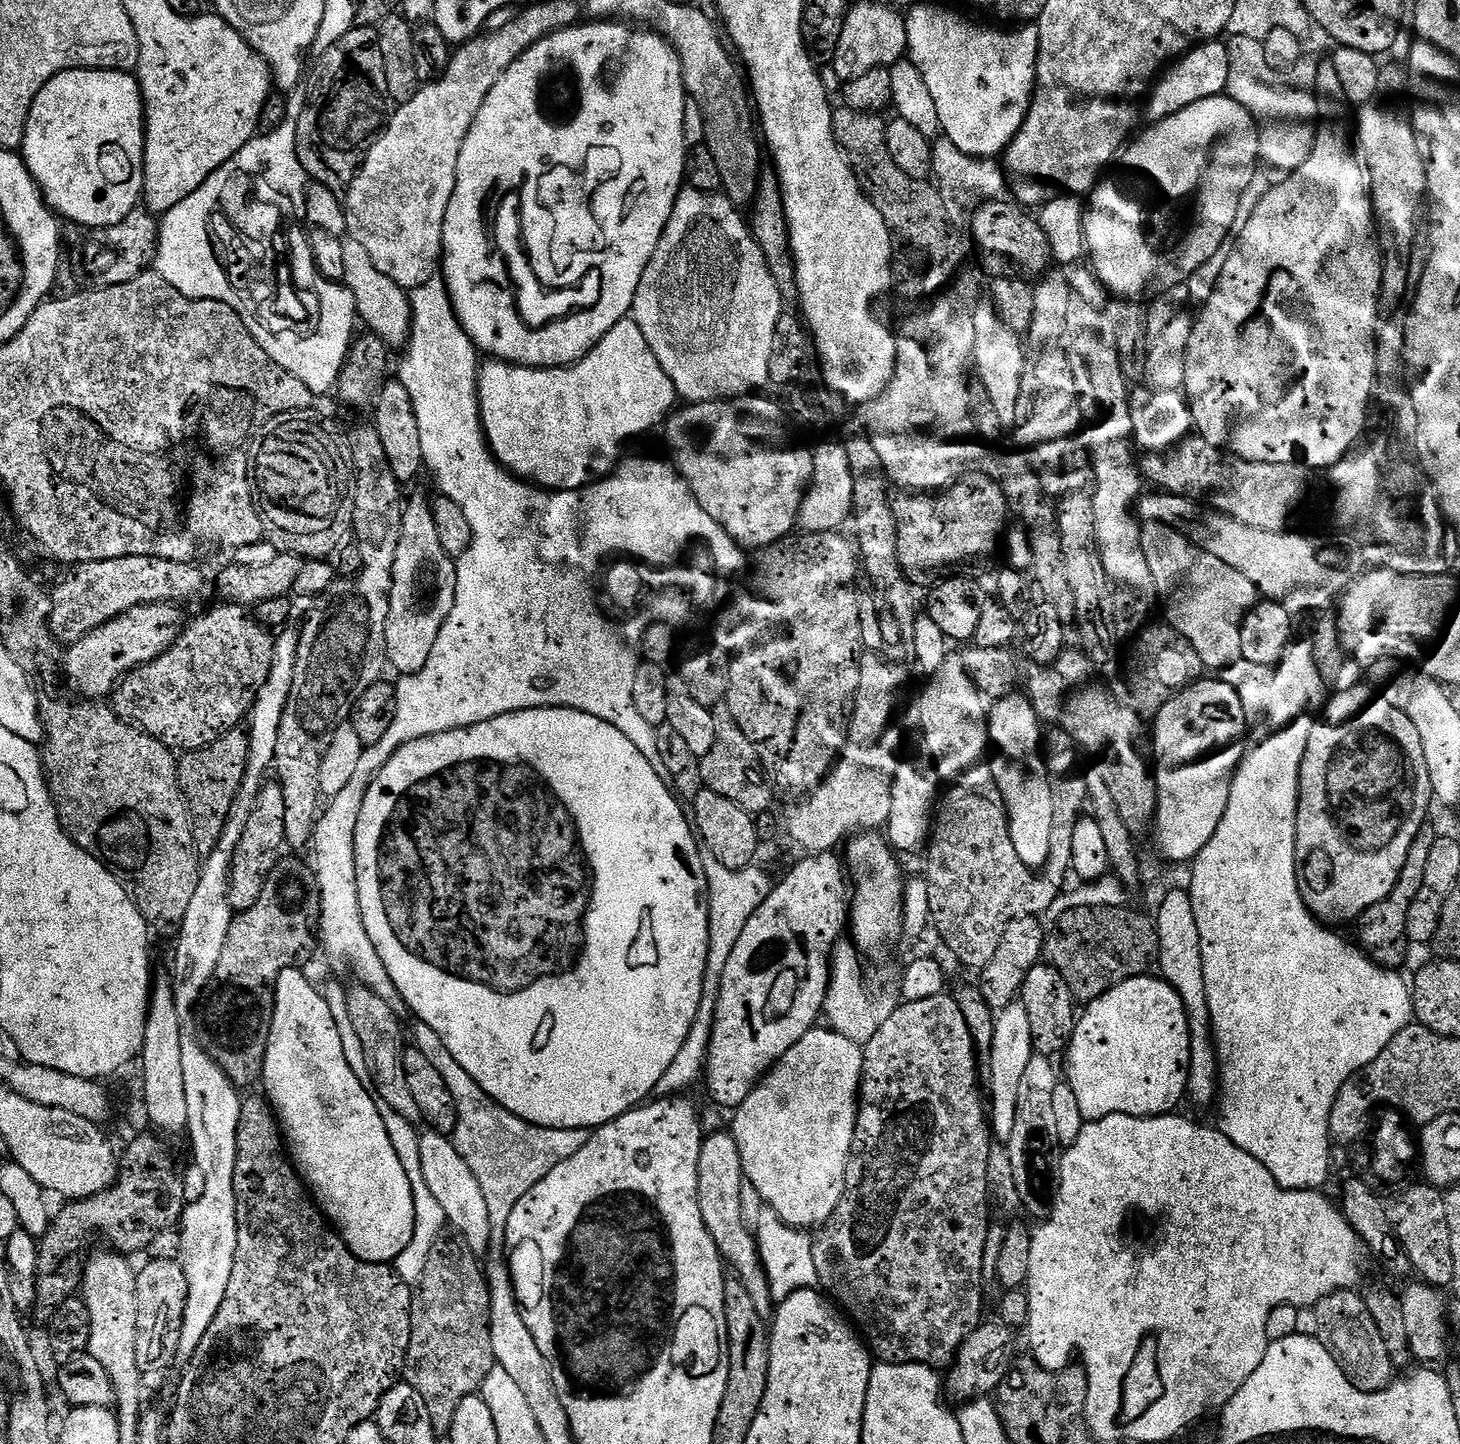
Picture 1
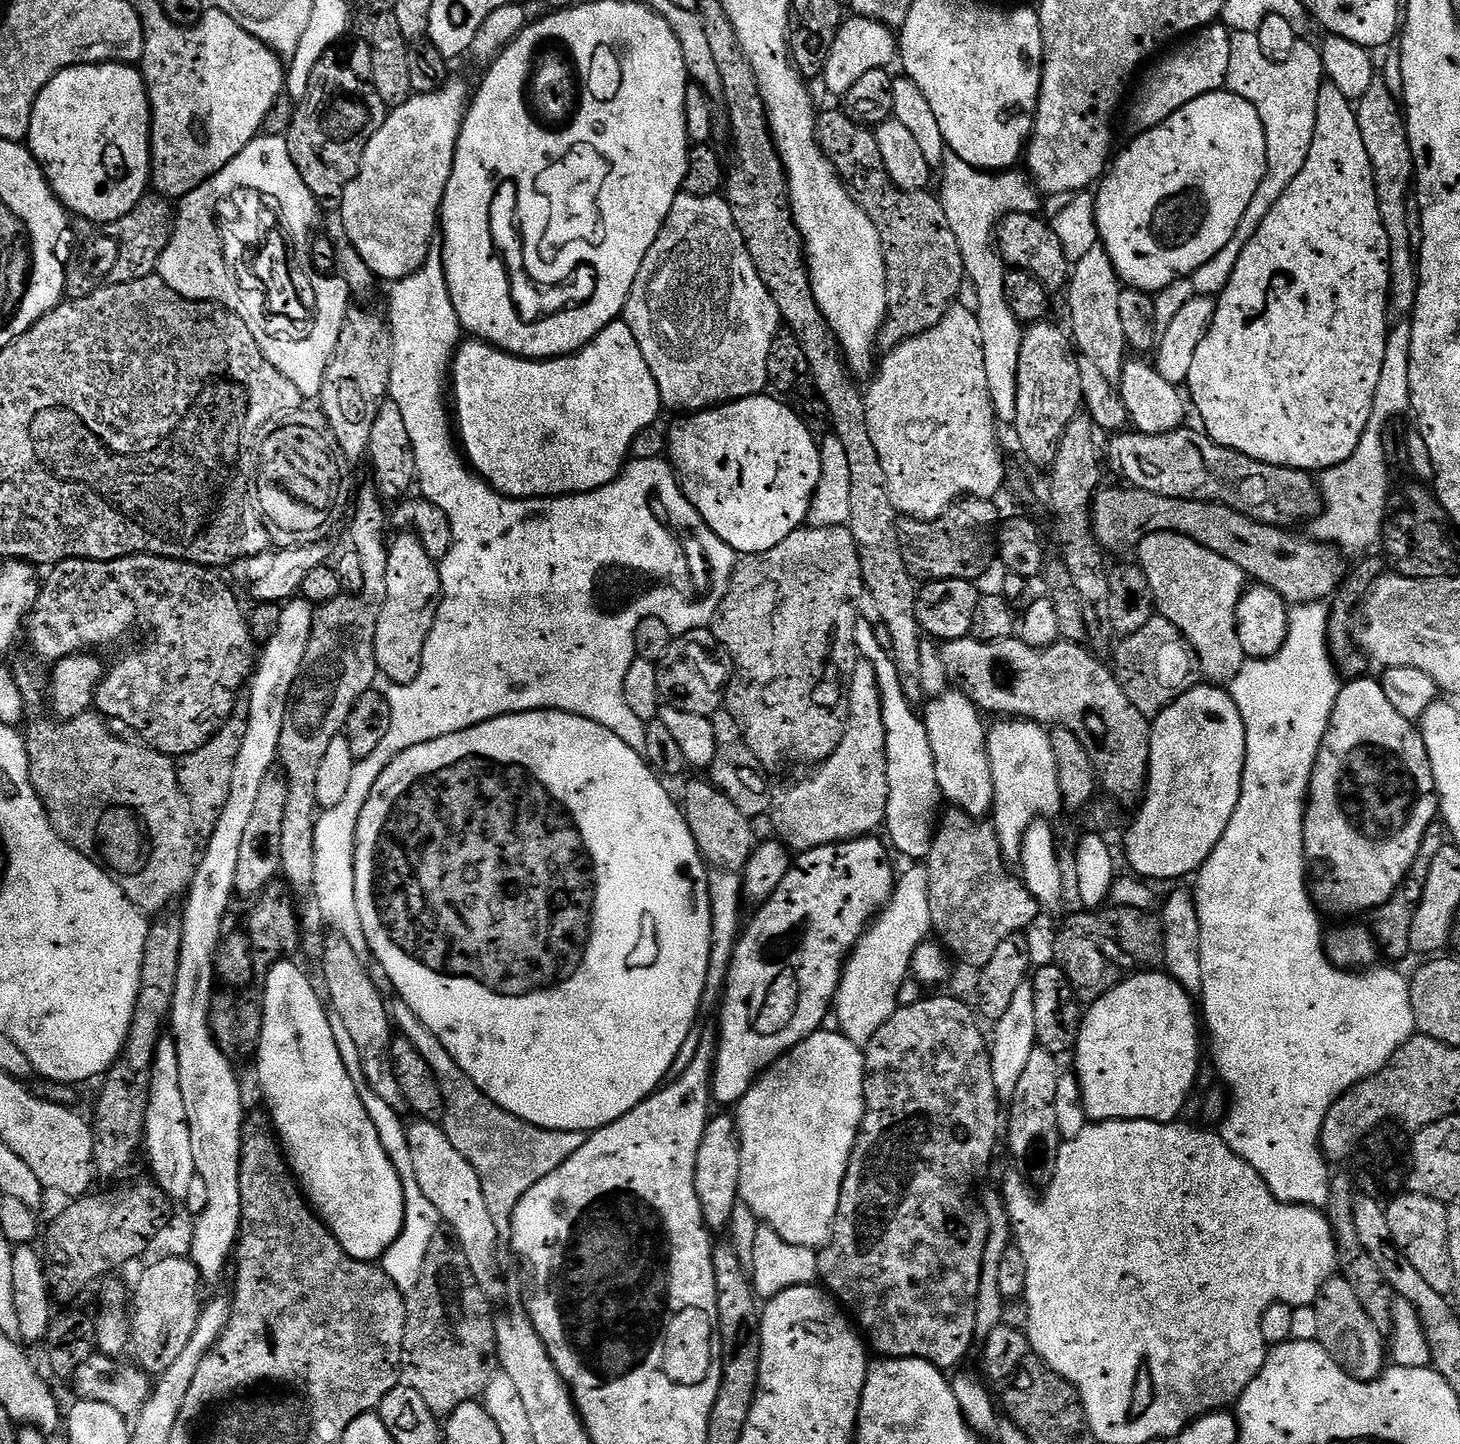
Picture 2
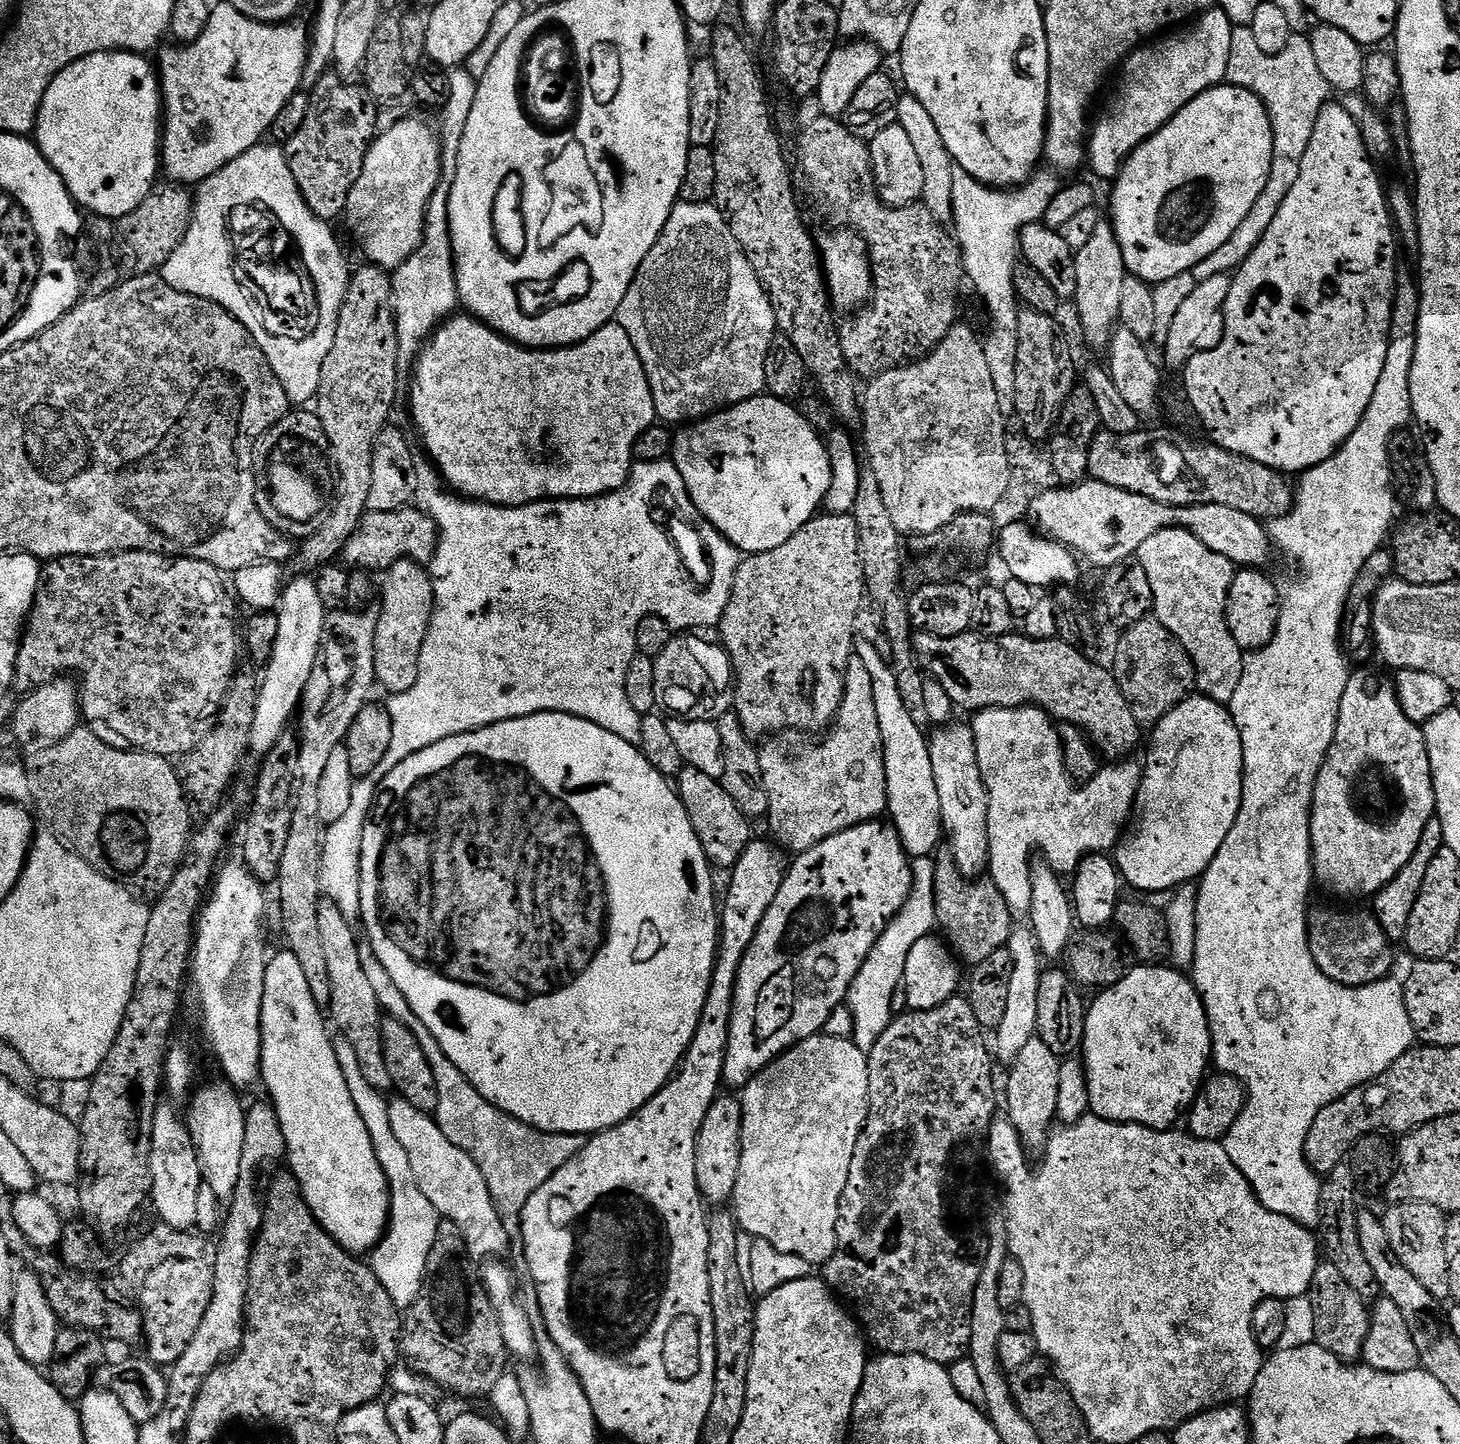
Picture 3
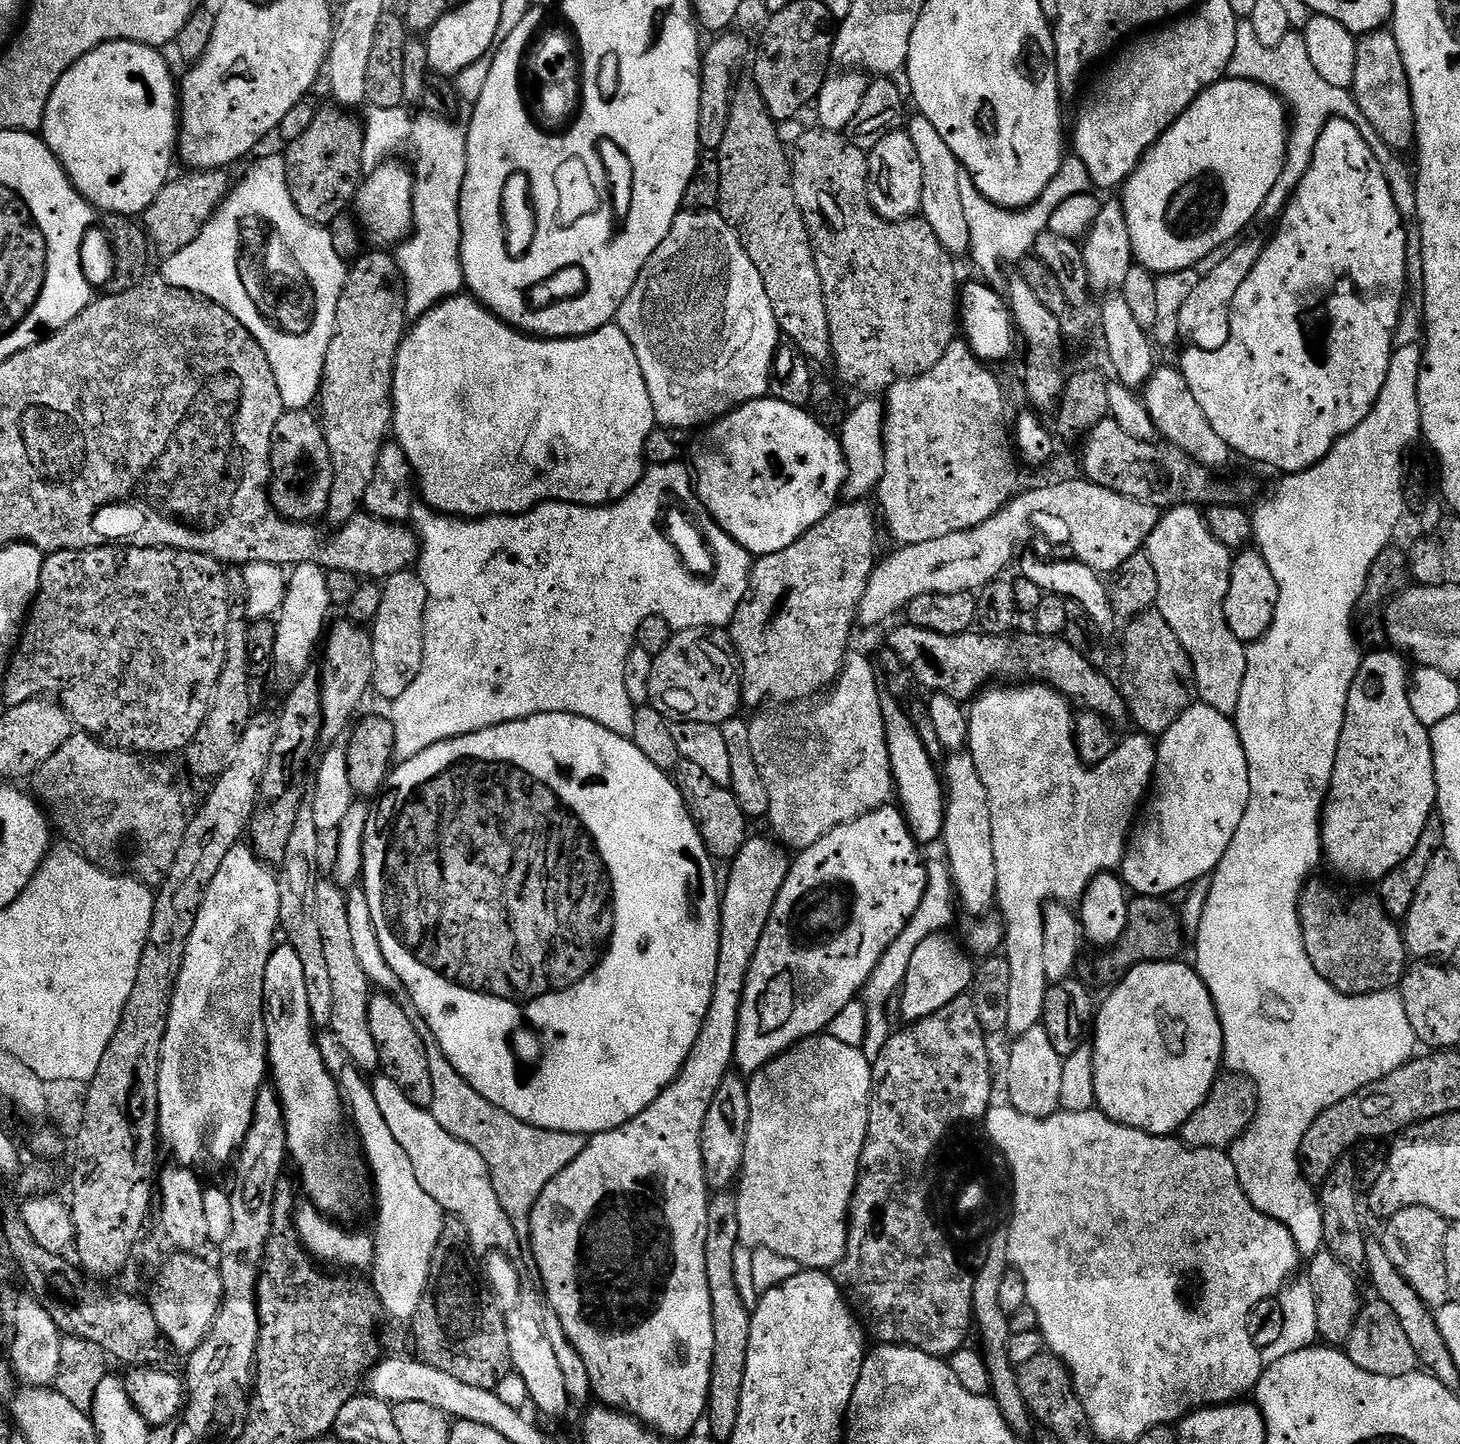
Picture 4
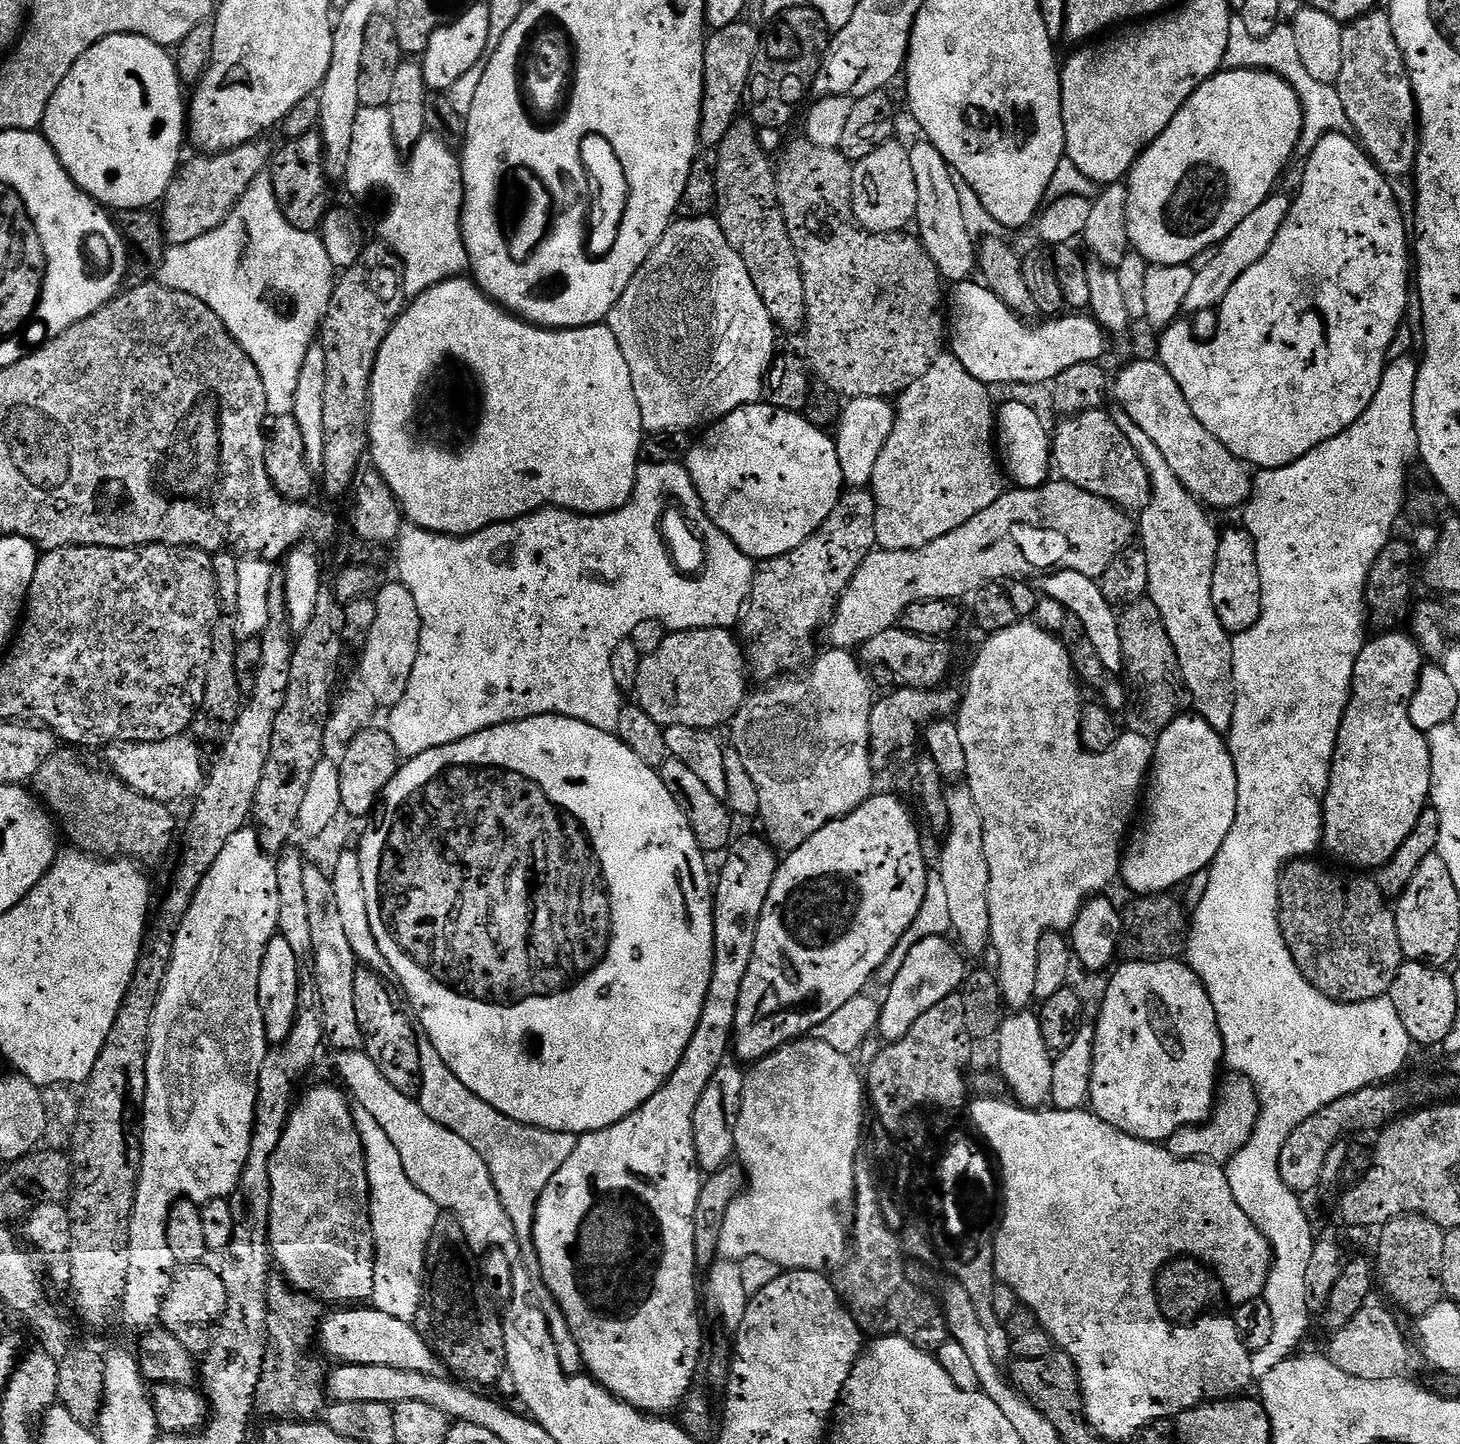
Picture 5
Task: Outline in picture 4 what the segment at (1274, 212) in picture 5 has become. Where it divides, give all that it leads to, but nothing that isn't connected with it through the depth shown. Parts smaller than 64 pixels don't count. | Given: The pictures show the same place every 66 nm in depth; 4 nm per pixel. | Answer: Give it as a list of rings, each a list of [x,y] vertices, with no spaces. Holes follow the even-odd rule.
[[[1248,240],[1245,244],[1239,244],[1229,251],[1226,258],[1222,258],[1222,262],[1218,262],[1218,266],[1214,266],[1214,270],[1201,275],[1198,286],[1194,286],[1190,298],[1186,298],[1182,305],[1182,314],[1178,314],[1180,340],[1187,342],[1191,347],[1213,352],[1226,346],[1230,338],[1230,314],[1232,303],[1238,294],[1238,286],[1246,282],[1262,251],[1261,241]]]

